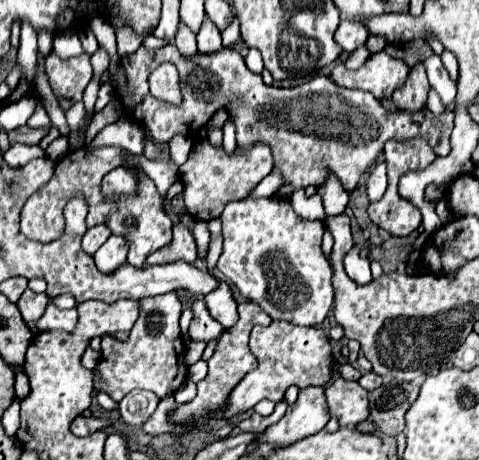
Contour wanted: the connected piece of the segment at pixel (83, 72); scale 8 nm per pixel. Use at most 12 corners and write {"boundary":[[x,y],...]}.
{"boundary":[[90,55],[46,57],[46,75],[60,107],[82,101],[92,79]]}

